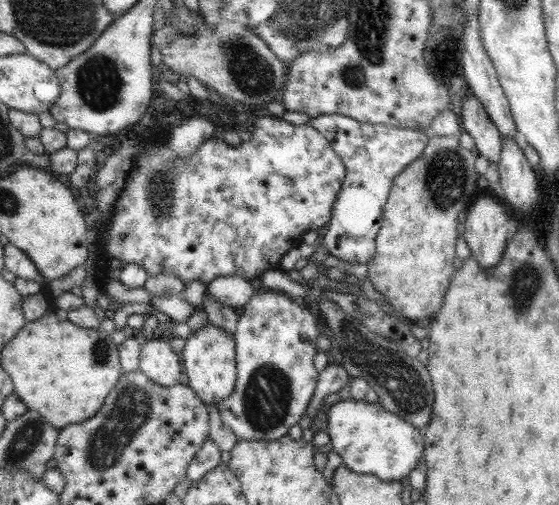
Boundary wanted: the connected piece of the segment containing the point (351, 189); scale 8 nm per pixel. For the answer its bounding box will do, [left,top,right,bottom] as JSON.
[308,115,431,263]

